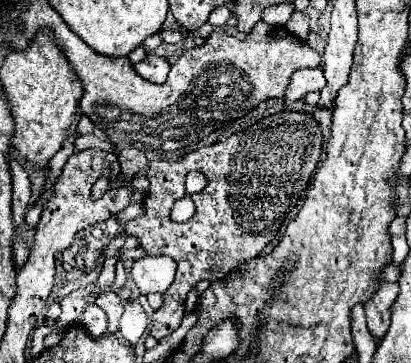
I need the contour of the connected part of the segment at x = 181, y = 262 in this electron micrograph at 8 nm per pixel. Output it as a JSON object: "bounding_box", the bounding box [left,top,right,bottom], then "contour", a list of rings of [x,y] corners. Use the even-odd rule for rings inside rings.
{"bounding_box":[124,111,324,339],"contour":[[[280,111],[280,113],[268,115],[260,121],[256,121],[252,127],[248,127],[236,135],[230,135],[224,143],[214,143],[210,147],[192,151],[176,163],[168,163],[168,161],[148,163],[150,189],[144,195],[144,215],[128,221],[124,231],[128,237],[138,239],[138,247],[144,249],[146,255],[168,255],[178,263],[176,279],[168,287],[168,291],[162,293],[162,307],[158,311],[154,311],[154,315],[152,315],[150,335],[154,339],[162,339],[180,327],[186,297],[200,281],[206,279],[210,283],[216,283],[220,279],[226,279],[232,271],[236,271],[236,267],[258,257],[260,251],[276,237],[284,219],[298,205],[298,201],[302,199],[302,193],[306,191],[306,187],[310,183],[310,177],[320,161],[322,141],[324,141],[322,129],[310,113]],[[188,171],[202,171],[208,179],[208,185],[200,193],[190,195],[196,205],[194,217],[190,217],[184,223],[174,223],[170,219],[170,209],[176,199],[186,195],[184,179],[186,179]]]}

